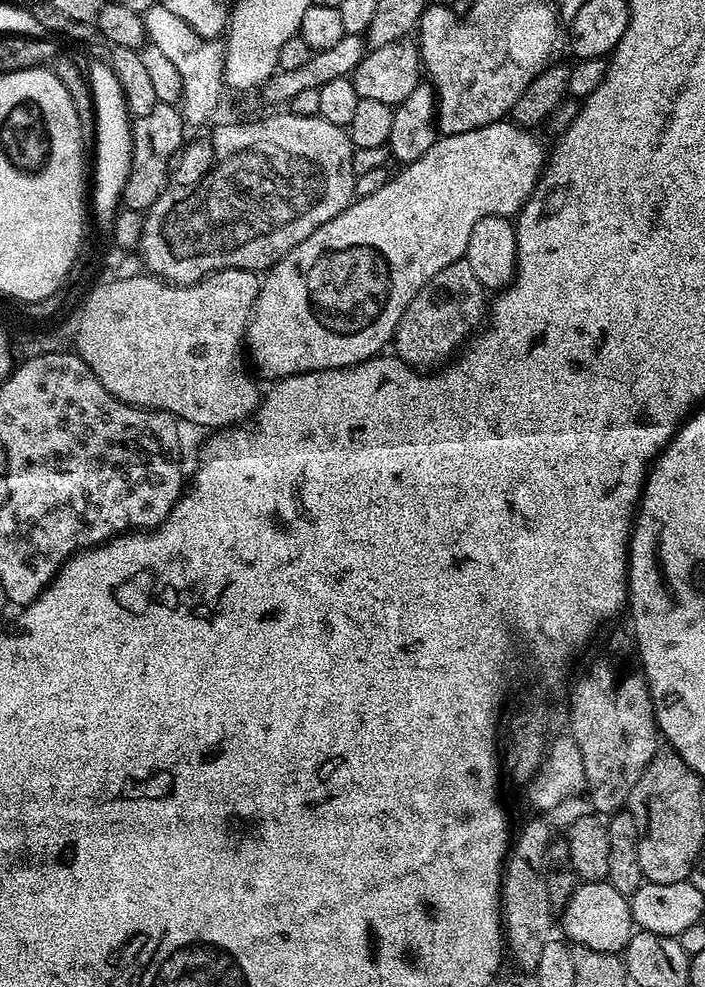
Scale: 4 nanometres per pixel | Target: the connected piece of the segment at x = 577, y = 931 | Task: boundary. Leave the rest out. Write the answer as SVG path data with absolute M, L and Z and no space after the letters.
M607 882L581 883L564 906L562 915L564 915L565 932L563 935L573 945L590 950L623 953L634 931L629 897L614 890L614 886Z

